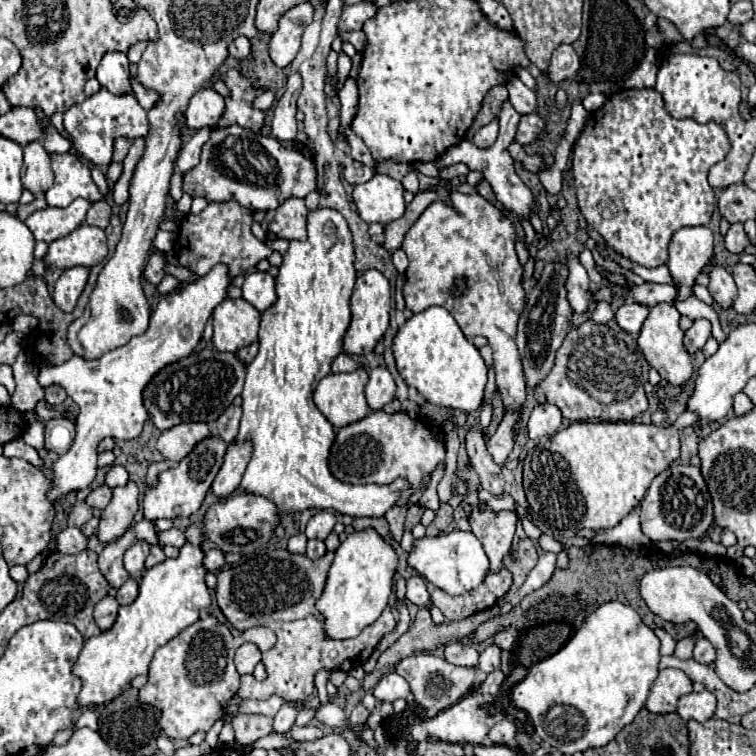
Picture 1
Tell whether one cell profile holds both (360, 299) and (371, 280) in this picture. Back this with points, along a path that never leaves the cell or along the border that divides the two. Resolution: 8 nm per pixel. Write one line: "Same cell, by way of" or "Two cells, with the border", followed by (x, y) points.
Same cell, by way of (377, 284)

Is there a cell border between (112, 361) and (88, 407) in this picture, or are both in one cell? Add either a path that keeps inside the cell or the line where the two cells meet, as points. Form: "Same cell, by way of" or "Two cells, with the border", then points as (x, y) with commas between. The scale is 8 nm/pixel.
Same cell, by way of (99, 384), (97, 410)

